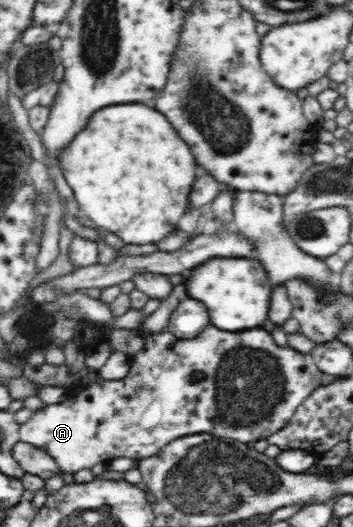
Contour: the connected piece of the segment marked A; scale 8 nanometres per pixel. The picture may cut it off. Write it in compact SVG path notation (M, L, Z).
M210 324L193 338L178 339L169 330L142 334L144 348L130 358L131 367L124 378L101 379L61 403L36 410L28 422L20 425L21 441L45 450L60 469L70 473L91 469L114 458L132 458L138 462L156 455L170 442L200 431L240 443L255 443L264 439L268 430L276 430L280 422L288 422L288 414L293 414L304 398L312 394L316 382L335 377L320 370L311 353L279 346L264 328L228 331Z

